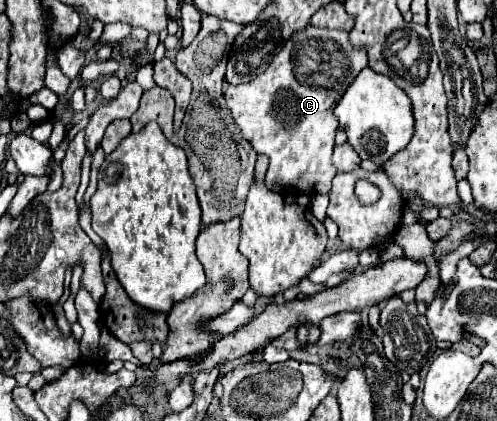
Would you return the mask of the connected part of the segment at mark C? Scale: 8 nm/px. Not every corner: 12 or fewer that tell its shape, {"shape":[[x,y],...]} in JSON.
{"shape":[[306,27],[224,93],[280,195],[328,195],[334,107],[368,65]]}

